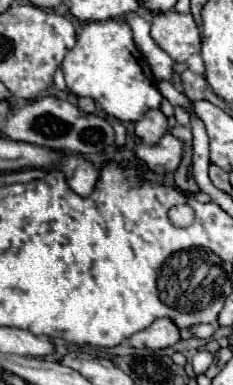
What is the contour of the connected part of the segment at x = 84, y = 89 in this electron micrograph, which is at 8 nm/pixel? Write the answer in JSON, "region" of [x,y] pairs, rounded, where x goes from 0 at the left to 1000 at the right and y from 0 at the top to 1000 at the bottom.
{"region":[[[506,49],[369,60],[326,122],[275,148],[266,184],[292,231],[326,252],[395,252],[464,304],[506,314],[592,314],[635,283],[678,283],[695,268],[670,205],[584,127],[558,70]]]}

